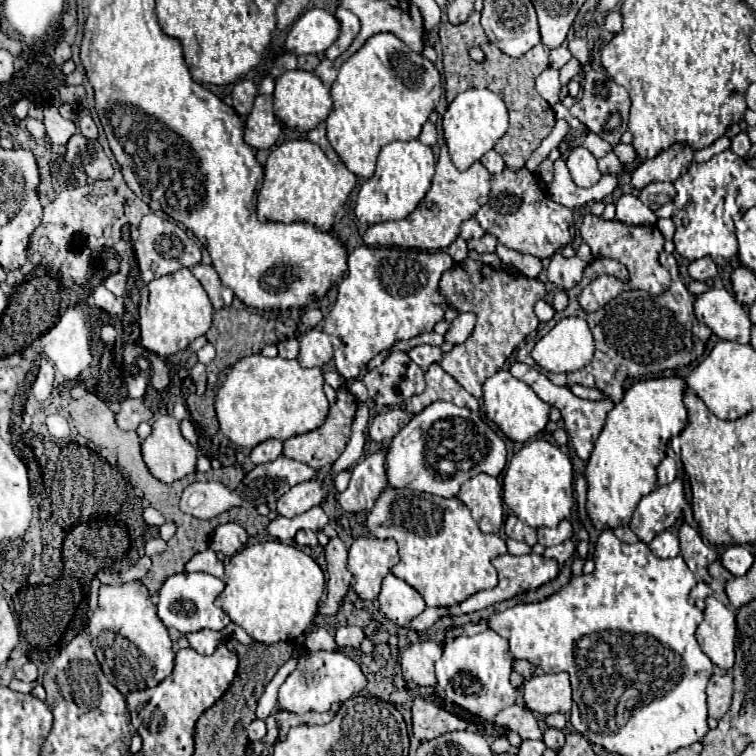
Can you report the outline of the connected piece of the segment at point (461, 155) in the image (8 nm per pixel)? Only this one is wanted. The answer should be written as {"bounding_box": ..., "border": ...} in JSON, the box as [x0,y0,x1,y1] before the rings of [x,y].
{"bounding_box":[443,90,507,170],"border":[[[465,90],[461,92],[443,114],[443,134],[449,146],[449,154],[453,160],[453,166],[457,170],[467,170],[475,162],[481,160],[485,152],[489,152],[507,132],[507,108],[505,102],[489,92],[489,90]]]}

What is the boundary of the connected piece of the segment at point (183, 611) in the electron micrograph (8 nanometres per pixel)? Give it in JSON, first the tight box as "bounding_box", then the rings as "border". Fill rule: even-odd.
{"bounding_box":[157,572,231,634],"border":[[[203,572],[175,574],[175,576],[167,578],[167,582],[163,584],[163,588],[159,592],[157,616],[161,618],[161,622],[167,628],[177,628],[181,634],[197,632],[203,628],[221,632],[227,624],[231,624],[229,616],[221,608],[215,606],[215,598],[223,592],[223,588],[225,588],[225,584],[211,574],[203,574]]]}

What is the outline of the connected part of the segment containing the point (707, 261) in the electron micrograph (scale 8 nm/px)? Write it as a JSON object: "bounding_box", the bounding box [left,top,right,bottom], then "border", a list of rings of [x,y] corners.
{"bounding_box":[689,256,717,282],"border":[[[705,256],[705,258],[695,260],[695,262],[689,264],[689,276],[691,276],[693,280],[707,282],[707,280],[711,280],[715,274],[717,274],[717,264],[713,262],[711,256]]]}

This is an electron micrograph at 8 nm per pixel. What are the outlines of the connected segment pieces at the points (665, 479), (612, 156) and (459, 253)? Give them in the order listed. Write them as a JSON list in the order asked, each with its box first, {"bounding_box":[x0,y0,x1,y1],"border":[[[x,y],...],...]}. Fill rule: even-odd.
[{"bounding_box":[657,458,677,486],"border":[[[663,458],[657,466],[657,486],[665,486],[673,482],[677,476],[677,464],[673,458]]]},{"bounding_box":[597,150,621,174],"border":[[[611,150],[611,152],[607,152],[605,156],[601,156],[599,160],[597,160],[597,164],[599,164],[599,170],[603,172],[603,174],[619,174],[621,172],[621,162],[619,162],[619,158],[617,158],[617,154]]]},{"bounding_box":[447,238,469,264],"border":[[[457,238],[449,248],[447,248],[447,254],[459,264],[459,262],[463,262],[467,256],[469,256],[469,250],[467,250],[467,246],[465,246],[465,240],[463,238]]]}]

